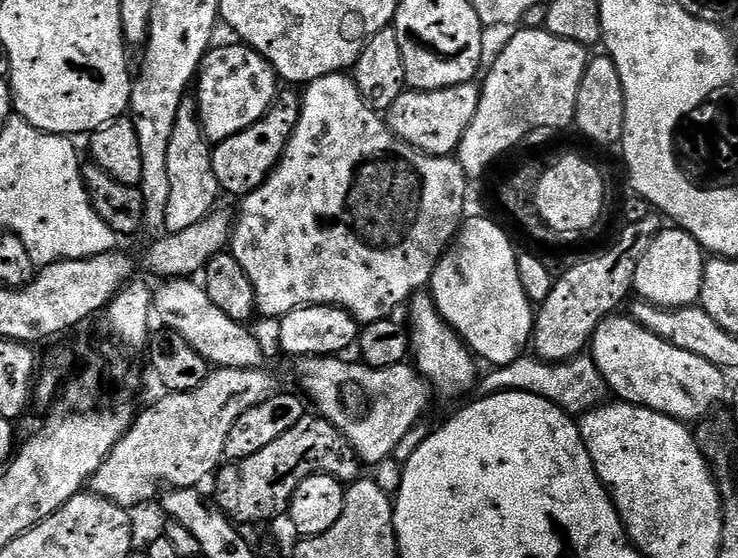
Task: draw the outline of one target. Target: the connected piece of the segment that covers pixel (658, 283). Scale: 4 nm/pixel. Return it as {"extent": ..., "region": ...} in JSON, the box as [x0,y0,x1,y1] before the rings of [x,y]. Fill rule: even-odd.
{"extent":[634,226,706,308],"region":[[[668,226],[661,230],[650,242],[646,254],[642,254],[642,262],[638,262],[638,270],[634,270],[634,292],[645,304],[657,304],[660,308],[690,308],[700,303],[702,280],[706,263],[705,249],[683,228]]]}

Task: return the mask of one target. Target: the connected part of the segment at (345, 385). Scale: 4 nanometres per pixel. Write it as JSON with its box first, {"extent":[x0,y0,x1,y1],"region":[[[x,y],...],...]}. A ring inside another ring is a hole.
{"extent":[296,356,430,466],"region":[[[309,356],[307,358],[301,359],[300,364],[296,368],[296,376],[300,379],[300,384],[304,387],[303,395],[316,403],[315,411],[319,415],[323,416],[324,419],[328,420],[335,426],[338,431],[344,435],[346,442],[350,442],[350,446],[354,446],[356,451],[356,457],[360,459],[361,465],[368,466],[368,464],[380,464],[385,459],[386,461],[391,457],[394,446],[398,446],[398,442],[402,442],[403,436],[410,430],[410,426],[414,426],[419,422],[420,419],[425,415],[424,412],[428,408],[428,392],[430,393],[430,385],[419,372],[416,371],[415,367],[411,363],[405,362],[402,364],[395,364],[394,366],[386,366],[385,368],[369,368],[367,364],[363,362],[355,362],[356,364],[351,364],[350,361],[344,360],[348,358],[337,358],[334,356]]]}

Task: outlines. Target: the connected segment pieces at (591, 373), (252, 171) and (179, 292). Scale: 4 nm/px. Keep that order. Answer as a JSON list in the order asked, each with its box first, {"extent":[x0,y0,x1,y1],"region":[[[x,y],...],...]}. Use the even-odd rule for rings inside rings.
[{"extent":[479,354,606,414],"region":[[[521,354],[514,362],[493,367],[491,371],[489,376],[479,377],[480,396],[493,396],[499,392],[529,392],[538,394],[538,398],[554,402],[554,406],[569,414],[588,412],[606,396],[602,374],[588,354],[575,356],[572,360],[562,360],[559,364],[549,364],[547,360],[539,359],[532,354]]]},{"extent":[212,90,301,198],"region":[[[284,90],[279,93],[278,99],[270,111],[254,126],[226,138],[212,149],[212,158],[215,177],[221,193],[243,198],[251,194],[262,182],[268,178],[269,172],[276,167],[284,157],[286,146],[294,134],[294,126],[298,126],[300,117],[301,97],[295,91]]]},{"extent":[154,278,265,368],"region":[[[168,278],[164,284],[154,292],[154,312],[166,327],[172,332],[177,332],[182,339],[189,344],[191,351],[200,356],[209,366],[216,368],[259,368],[265,362],[264,352],[260,349],[260,340],[241,321],[230,318],[214,306],[214,301],[210,299],[210,294],[206,294],[203,283],[192,278]]]}]

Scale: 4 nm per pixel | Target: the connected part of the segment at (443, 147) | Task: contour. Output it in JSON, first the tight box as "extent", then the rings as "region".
{"extent":[386,82,480,156],"region":[[[476,82],[433,92],[405,90],[394,101],[394,106],[388,108],[386,123],[392,133],[411,148],[427,156],[452,156],[459,149],[462,134],[466,134],[466,126],[470,126],[470,118],[474,118],[479,101],[480,84]]]}

